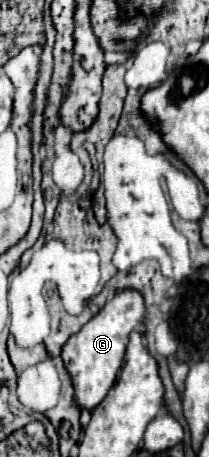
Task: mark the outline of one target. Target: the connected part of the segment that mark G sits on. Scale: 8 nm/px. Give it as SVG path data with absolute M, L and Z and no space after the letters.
M125 288L115 292L115 296L93 316L77 334L73 334L63 346L63 362L69 370L75 386L75 402L79 408L93 410L109 392L117 380L117 372L123 364L125 348L129 344L129 332L139 326L145 318L145 300L141 292Z

